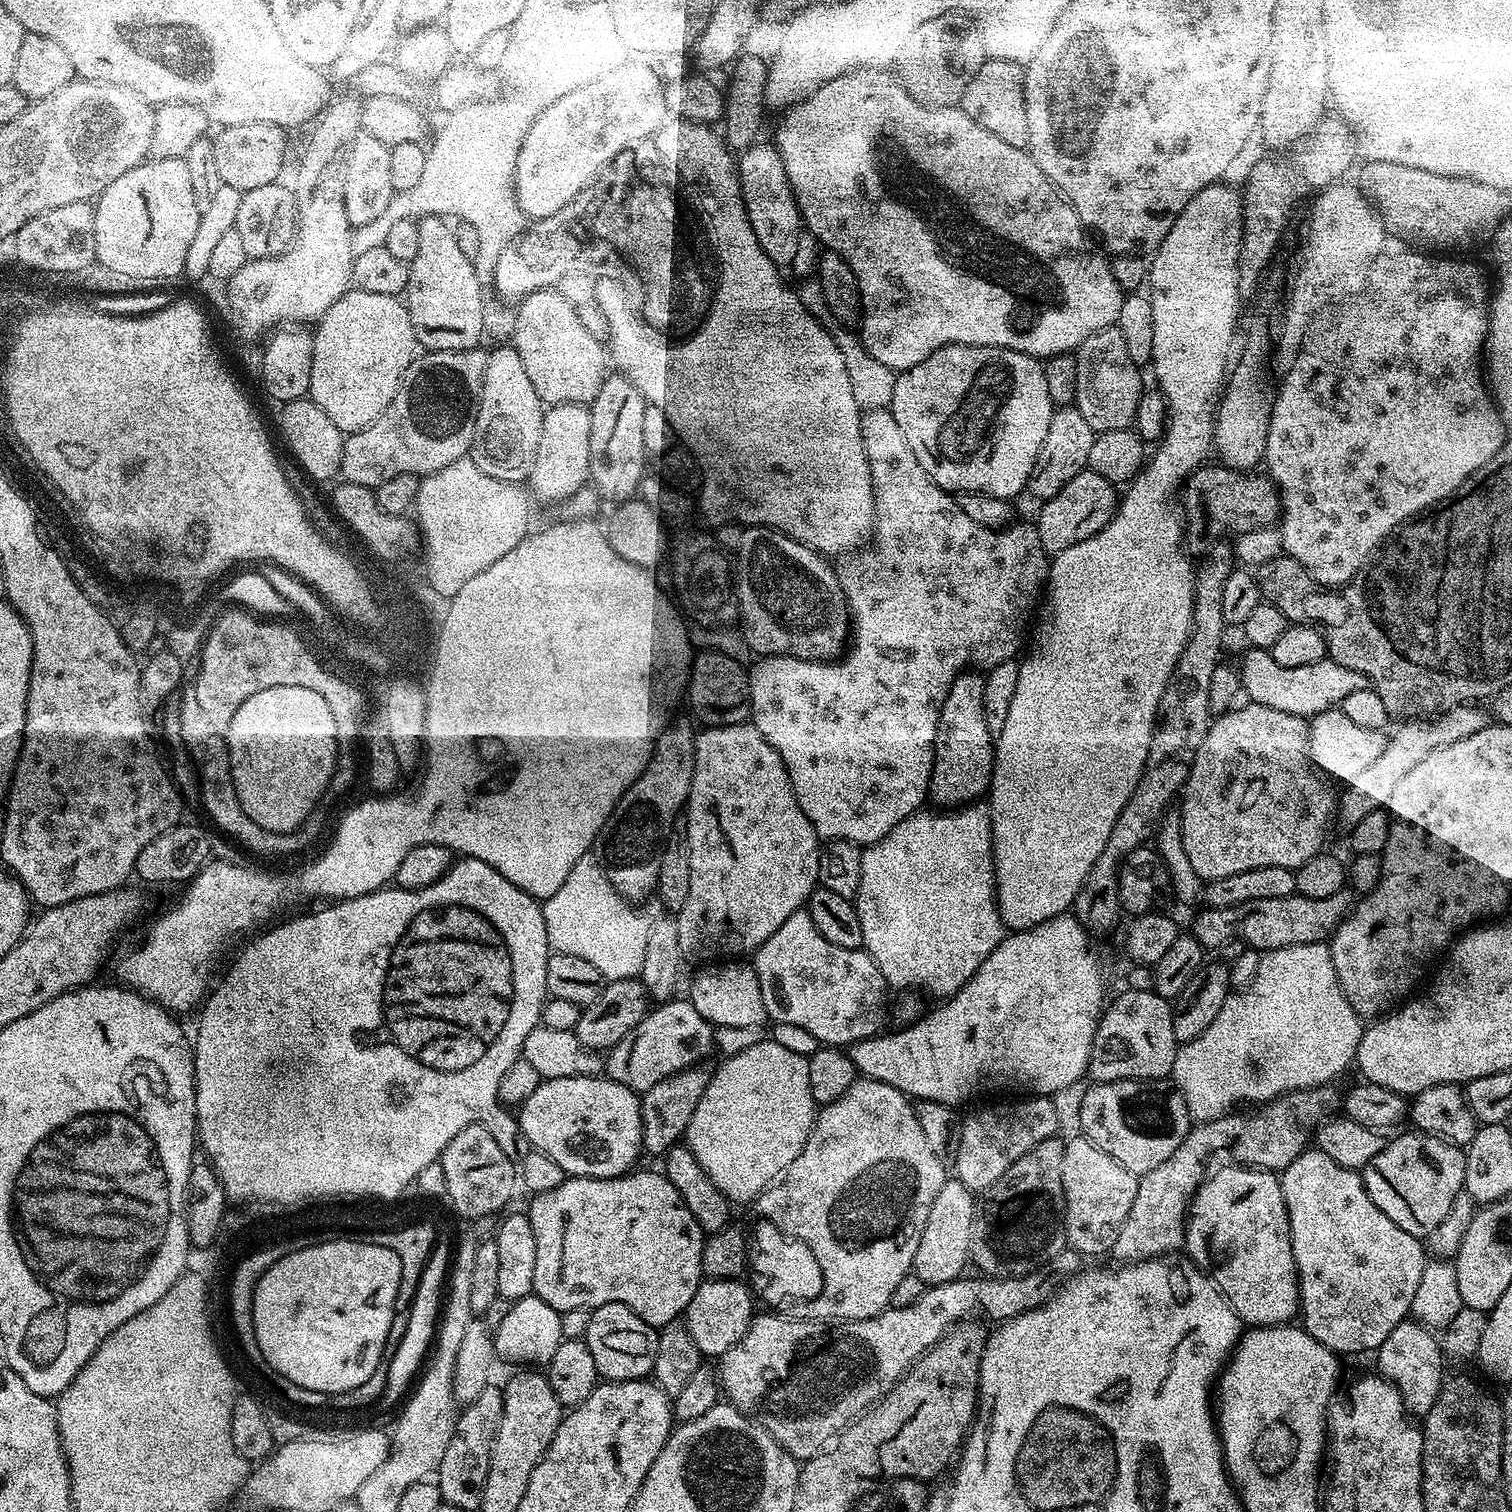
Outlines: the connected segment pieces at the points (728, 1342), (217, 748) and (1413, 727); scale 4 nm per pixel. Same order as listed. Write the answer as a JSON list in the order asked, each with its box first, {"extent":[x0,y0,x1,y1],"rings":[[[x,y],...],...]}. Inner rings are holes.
[{"extent":[682,1278,754,1358],"rings":[[[705,1278],[700,1281],[698,1290],[694,1290],[694,1298],[690,1298],[688,1309],[684,1311],[682,1323],[688,1327],[690,1338],[698,1346],[701,1357],[719,1358],[730,1350],[748,1333],[754,1319],[752,1312],[752,1298],[754,1292],[751,1287],[744,1285],[743,1279],[714,1280]]]},{"extent":[178,698,328,856],"rings":[[[195,698],[179,701],[178,707],[183,747],[188,747],[188,752],[192,755],[197,770],[200,771],[200,800],[204,803],[209,818],[230,839],[237,840],[242,847],[249,848],[252,852],[273,852],[276,856],[288,856],[291,852],[300,852],[303,848],[310,847],[323,834],[324,823],[328,820],[328,812],[324,806],[316,807],[304,820],[304,825],[295,832],[271,832],[258,826],[258,822],[254,822],[254,818],[250,818],[250,814],[242,810],[242,802],[232,781],[232,767],[228,765],[228,745],[217,721],[210,718],[209,712],[202,710],[202,706]]]},{"extent":[1338,704,1490,830],"rings":[[[1460,704],[1439,714],[1427,718],[1408,718],[1395,733],[1391,733],[1388,748],[1382,752],[1381,757],[1373,762],[1362,774],[1353,780],[1347,781],[1348,788],[1338,796],[1338,820],[1345,824],[1348,830],[1355,827],[1362,818],[1374,811],[1383,809],[1390,802],[1390,794],[1398,787],[1398,781],[1413,768],[1422,762],[1434,750],[1442,750],[1442,746],[1450,746],[1462,738],[1470,738],[1470,734],[1478,734],[1478,730],[1488,727],[1490,716],[1483,712],[1483,707]]]}]

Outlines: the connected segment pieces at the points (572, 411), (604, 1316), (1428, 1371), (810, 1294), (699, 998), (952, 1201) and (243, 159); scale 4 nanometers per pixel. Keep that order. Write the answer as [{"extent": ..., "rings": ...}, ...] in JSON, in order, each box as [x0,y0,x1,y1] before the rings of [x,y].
[{"extent":[526,404,591,502],"rings":[[[554,404],[545,411],[538,454],[534,454],[534,466],[526,481],[535,499],[563,502],[589,483],[591,417],[587,404]]]},{"extent":[583,1304,658,1380],"rings":[[[604,1304],[591,1309],[588,1329],[583,1336],[590,1358],[594,1358],[597,1377],[609,1380],[643,1380],[651,1373],[658,1354],[658,1332],[625,1304]]]},{"extent":[1376,1318,1446,1418],"rings":[[[1407,1318],[1382,1342],[1376,1351],[1376,1357],[1378,1357],[1377,1371],[1399,1390],[1408,1412],[1420,1418],[1428,1413],[1430,1407],[1437,1401],[1446,1378],[1444,1373],[1446,1357],[1437,1335],[1420,1321]]]},{"extent":[750,1220,821,1306],"rings":[[[760,1220],[750,1236],[750,1268],[758,1275],[754,1283],[757,1295],[772,1306],[780,1306],[784,1302],[810,1302],[821,1293],[821,1267],[814,1258],[813,1251],[805,1243],[781,1232],[772,1221]]]},{"extent":[686,958,768,1028],"rings":[[[734,958],[699,968],[702,969],[695,974],[686,996],[702,1018],[718,1028],[754,1028],[765,1021],[767,1023],[768,1015],[753,963]]]},{"extent":[912,1178,978,1286],"rings":[[[955,1178],[945,1179],[944,1185],[942,1186],[942,1190],[938,1190],[938,1195],[934,1198],[934,1203],[930,1206],[930,1214],[926,1214],[926,1226],[922,1226],[922,1238],[918,1238],[918,1250],[914,1250],[914,1262],[912,1263],[912,1272],[918,1278],[922,1278],[922,1282],[926,1286],[931,1286],[934,1284],[945,1284],[946,1282],[950,1282],[951,1280],[959,1280],[961,1277],[965,1275],[964,1267],[969,1267],[970,1257],[972,1254],[972,1249],[974,1247],[974,1241],[972,1241],[972,1228],[974,1232],[974,1225],[978,1220],[978,1200],[974,1193],[968,1189],[964,1183]]]},{"extent":[213,122,289,192],"rings":[[[238,122],[238,126],[223,126],[213,139],[215,167],[221,184],[234,186],[239,192],[249,192],[258,186],[275,184],[281,179],[284,159],[288,156],[289,133],[274,122]]]}]

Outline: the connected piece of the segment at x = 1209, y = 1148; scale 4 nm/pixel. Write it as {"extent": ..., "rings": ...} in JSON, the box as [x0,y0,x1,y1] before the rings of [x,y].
{"extent":[1111,1090,1325,1262],"rings":[[[1320,1090],[1286,1092],[1253,1107],[1256,1108],[1253,1112],[1233,1110],[1226,1116],[1197,1123],[1186,1134],[1182,1146],[1178,1146],[1162,1166],[1154,1166],[1154,1170],[1139,1177],[1138,1194],[1134,1194],[1134,1203],[1130,1205],[1130,1214],[1126,1214],[1126,1222],[1122,1222],[1122,1230],[1118,1230],[1111,1259],[1135,1262],[1175,1253],[1184,1242],[1186,1213],[1192,1196],[1204,1183],[1208,1163],[1215,1156],[1225,1156],[1228,1159],[1225,1161],[1236,1166],[1265,1170],[1282,1170],[1290,1166],[1290,1162],[1309,1147],[1318,1125],[1325,1119],[1322,1093]]]}

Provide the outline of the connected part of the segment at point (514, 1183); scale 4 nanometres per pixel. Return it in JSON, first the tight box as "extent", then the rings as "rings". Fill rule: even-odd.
{"extent":[438,1122,518,1220],"rings":[[[479,1122],[458,1130],[438,1161],[446,1178],[446,1200],[464,1220],[480,1220],[500,1211],[507,1206],[512,1191],[518,1188],[517,1165],[504,1153],[503,1146],[488,1128],[491,1127]]]}

